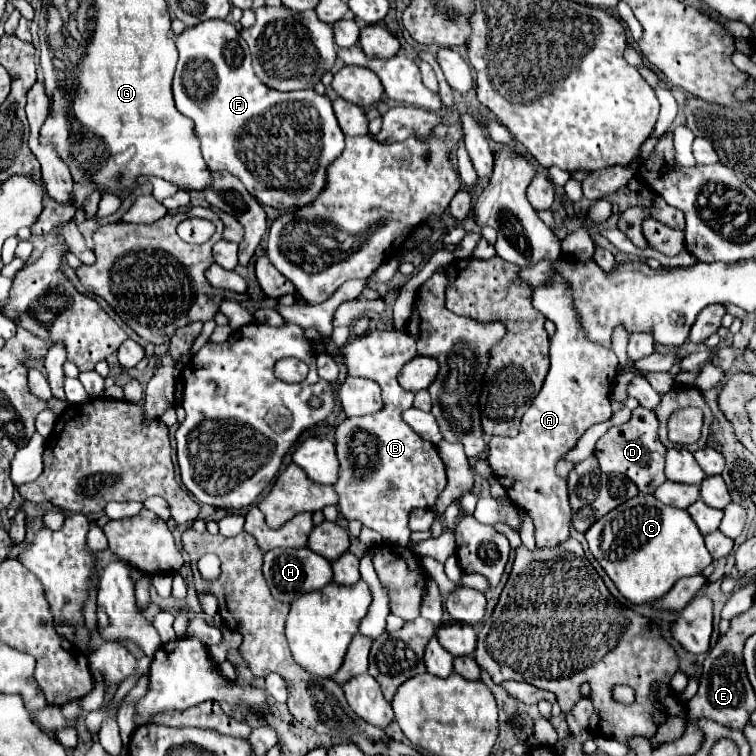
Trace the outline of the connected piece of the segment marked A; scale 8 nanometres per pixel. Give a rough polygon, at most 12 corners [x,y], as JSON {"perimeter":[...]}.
{"perimeter":[[561,273],[533,291],[557,325],[519,435],[487,461],[531,515],[537,549],[569,539],[555,463],[613,415],[611,349],[587,339]]}

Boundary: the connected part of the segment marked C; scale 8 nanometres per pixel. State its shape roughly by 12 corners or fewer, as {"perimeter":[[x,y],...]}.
{"perimeter":[[641,493],[585,531],[629,603],[713,561],[687,511]]}

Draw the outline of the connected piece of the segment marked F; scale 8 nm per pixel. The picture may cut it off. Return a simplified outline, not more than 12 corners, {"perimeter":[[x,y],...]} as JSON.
{"perimeter":[[229,21],[177,35],[207,167],[295,209],[345,147],[329,97],[261,85]]}

